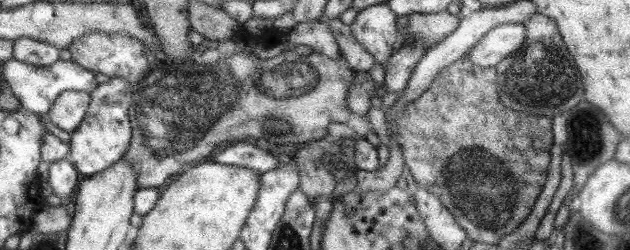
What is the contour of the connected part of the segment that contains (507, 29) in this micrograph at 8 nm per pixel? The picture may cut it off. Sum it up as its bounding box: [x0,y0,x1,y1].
[465,23,525,67]

